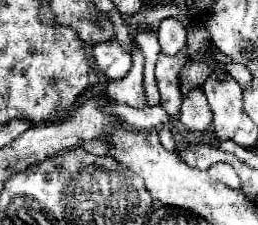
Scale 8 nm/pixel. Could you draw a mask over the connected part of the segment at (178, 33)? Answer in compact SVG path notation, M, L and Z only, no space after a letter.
M163 19L159 25L161 53L177 55L185 47L185 27L177 19Z

